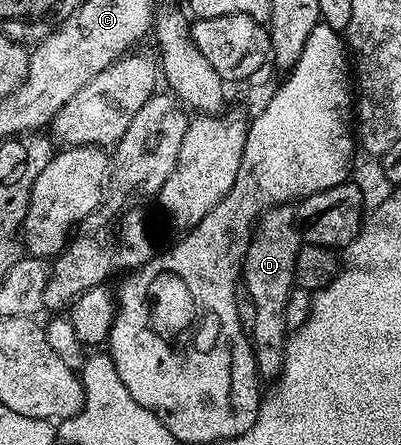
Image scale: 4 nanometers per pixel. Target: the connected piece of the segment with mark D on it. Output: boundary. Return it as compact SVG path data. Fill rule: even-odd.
M279 204L257 221L241 265L244 295L249 296L255 306L255 322L251 329L253 357L257 363L257 375L265 382L276 381L283 366L287 339L285 310L295 287L295 258L302 243L301 233L295 227L294 205Z

